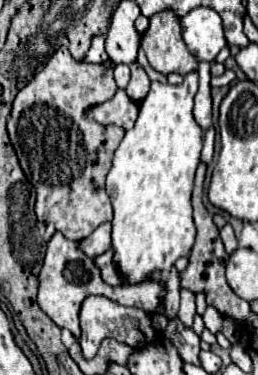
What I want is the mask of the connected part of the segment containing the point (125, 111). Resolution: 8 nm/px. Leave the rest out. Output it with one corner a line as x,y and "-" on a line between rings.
118,89
110,101
92,107
88,111
88,117
96,119
102,125
114,123
114,125
120,125
124,129
132,129
134,121
138,117
138,103
130,101
126,97
126,93
122,89

